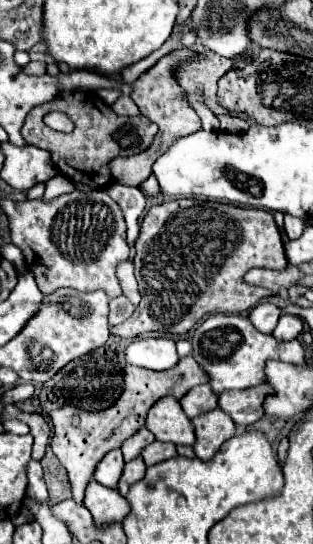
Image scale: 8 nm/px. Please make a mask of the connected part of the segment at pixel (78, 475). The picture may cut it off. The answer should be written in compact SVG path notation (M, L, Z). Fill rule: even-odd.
M185 356L177 362L177 366L165 370L165 372L155 372L147 368L137 368L137 366L125 366L125 386L123 394L103 410L83 410L73 404L63 404L57 410L51 410L49 416L53 420L53 438L51 438L51 450L63 464L63 468L69 474L71 482L71 494L77 504L83 504L83 492L89 480L93 478L93 472L101 458L119 448L123 440L133 436L137 430L145 426L145 416L147 410L161 398L161 396L173 396L181 398L185 392L193 386L205 384L205 372L197 366L193 356Z

